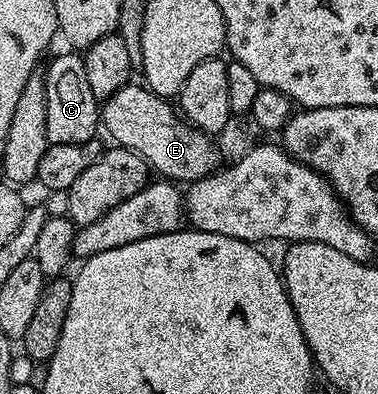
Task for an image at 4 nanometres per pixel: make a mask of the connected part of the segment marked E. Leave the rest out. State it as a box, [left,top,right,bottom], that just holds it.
[99,82,222,182]

